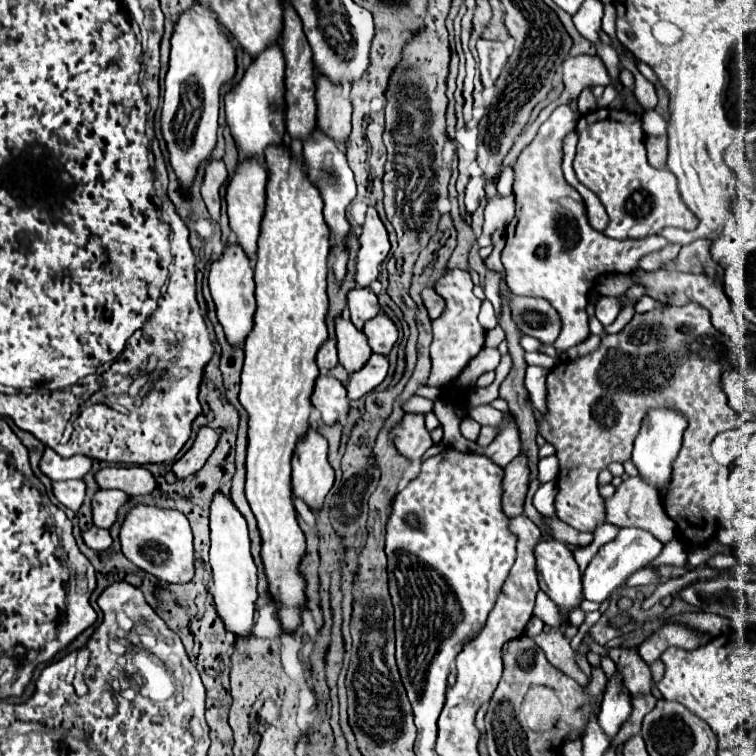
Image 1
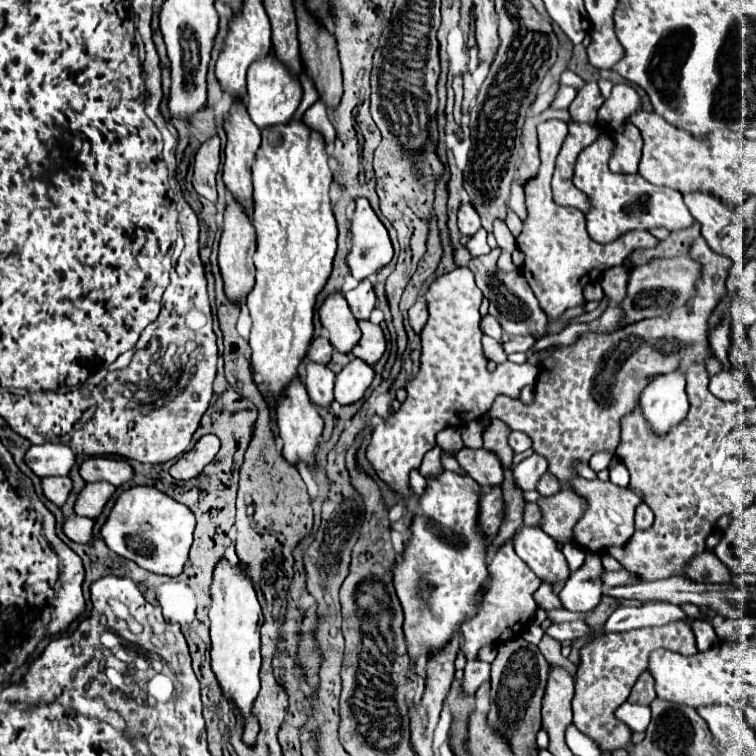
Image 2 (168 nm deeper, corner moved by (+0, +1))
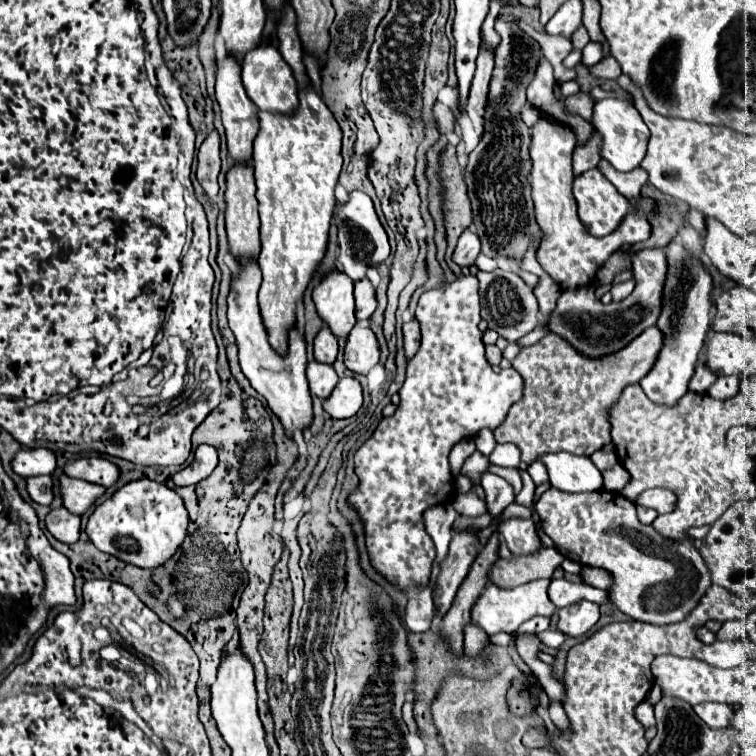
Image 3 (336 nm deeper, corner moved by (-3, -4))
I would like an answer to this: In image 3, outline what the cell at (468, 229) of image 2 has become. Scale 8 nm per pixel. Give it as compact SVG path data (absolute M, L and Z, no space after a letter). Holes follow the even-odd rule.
M465 228L465 232L461 234L459 238L459 244L453 252L453 260L459 264L459 266L471 266L475 262L475 258L479 256L481 252L481 240L475 232L471 232L469 228Z

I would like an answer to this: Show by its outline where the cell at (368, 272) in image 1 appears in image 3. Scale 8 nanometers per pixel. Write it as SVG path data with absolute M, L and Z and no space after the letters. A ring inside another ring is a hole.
M351 192L349 202L337 210L337 220L339 220L339 262L343 266L343 272L351 280L363 280L367 276L367 270L373 266L379 266L385 262L391 254L391 246L387 240L387 232L381 226L373 202L367 194L363 192Z

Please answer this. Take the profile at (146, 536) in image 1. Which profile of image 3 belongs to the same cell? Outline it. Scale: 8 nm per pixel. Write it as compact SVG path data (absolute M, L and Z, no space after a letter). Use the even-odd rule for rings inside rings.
M149 478L133 480L121 486L109 500L101 502L87 522L89 540L101 550L127 564L155 570L171 560L183 546L189 534L189 512L165 484Z

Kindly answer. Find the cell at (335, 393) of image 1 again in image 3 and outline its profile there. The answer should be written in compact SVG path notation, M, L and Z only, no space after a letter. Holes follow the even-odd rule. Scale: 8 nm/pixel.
M315 360L309 362L309 366L307 366L307 380L309 380L311 394L321 398L321 400L327 400L327 396L331 396L333 388L339 382L337 372L333 370L333 366L319 364Z

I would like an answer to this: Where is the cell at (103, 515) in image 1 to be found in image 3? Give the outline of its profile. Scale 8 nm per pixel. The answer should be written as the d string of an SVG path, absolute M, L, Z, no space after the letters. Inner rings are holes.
M61 476L61 494L63 494L63 504L69 512L81 516L85 514L99 496L103 496L105 486L91 484L85 480L75 480L69 476Z

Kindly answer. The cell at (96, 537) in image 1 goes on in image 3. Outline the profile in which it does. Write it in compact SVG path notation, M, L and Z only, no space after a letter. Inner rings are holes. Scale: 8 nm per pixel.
M59 508L59 510L51 510L47 514L47 530L65 544L75 544L79 540L81 534L81 518L71 514L67 508Z

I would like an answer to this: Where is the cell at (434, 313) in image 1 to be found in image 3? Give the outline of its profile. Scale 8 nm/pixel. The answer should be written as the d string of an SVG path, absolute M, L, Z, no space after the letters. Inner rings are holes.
M411 320L403 324L403 336L405 336L405 354L407 358L413 358L413 354L419 350L421 332L419 332L419 320Z

